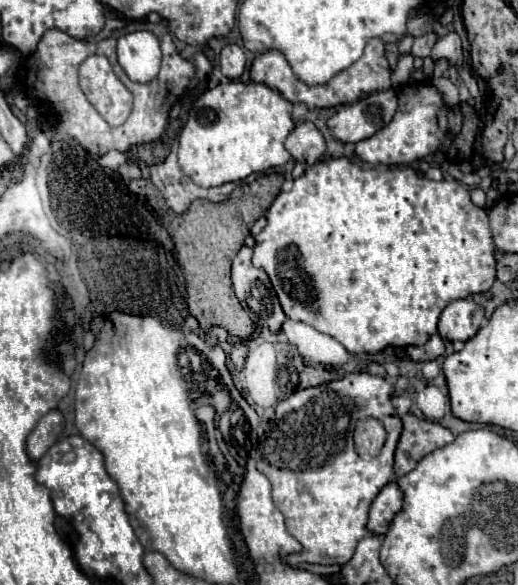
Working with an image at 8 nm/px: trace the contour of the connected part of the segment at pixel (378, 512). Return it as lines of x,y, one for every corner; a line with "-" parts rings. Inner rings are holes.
390,481
372,501
368,529
376,535
384,535
390,529
390,521
394,519
394,515
402,509
402,497
404,493
396,485
396,481

